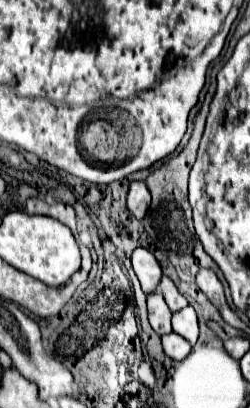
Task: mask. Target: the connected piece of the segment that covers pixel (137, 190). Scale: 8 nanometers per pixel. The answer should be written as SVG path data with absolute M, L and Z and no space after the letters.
M132 181L128 191L128 209L136 219L142 219L150 205L150 191L144 181Z

